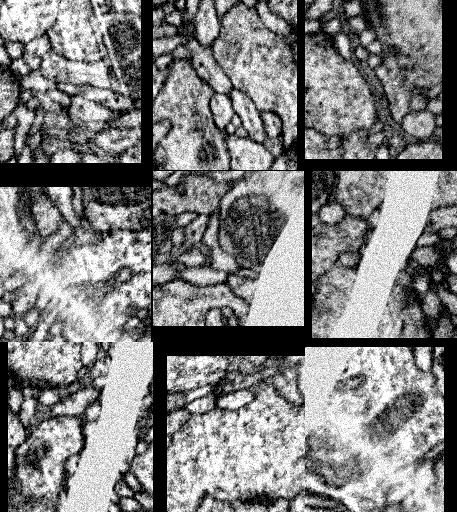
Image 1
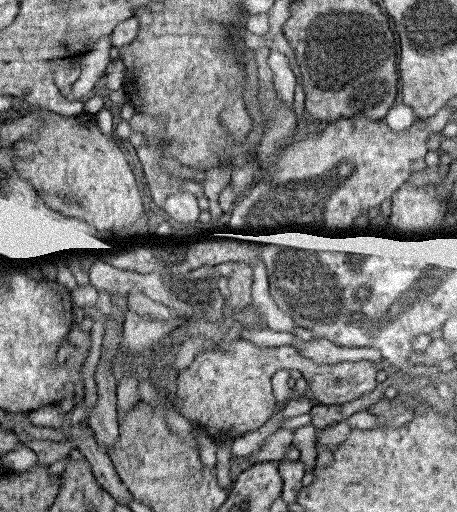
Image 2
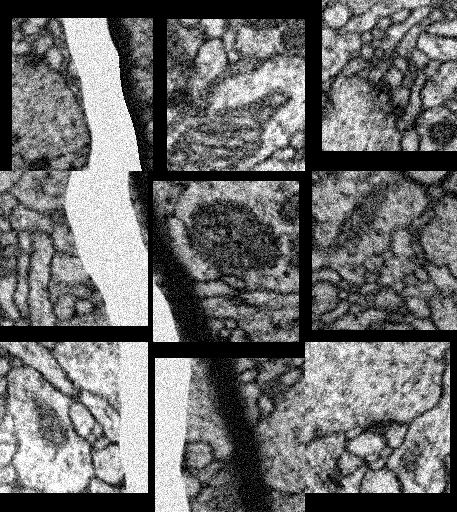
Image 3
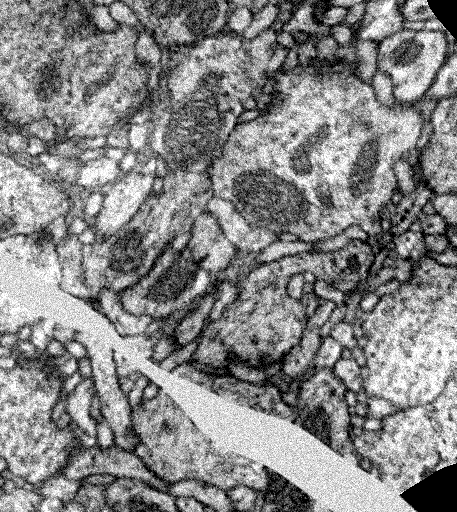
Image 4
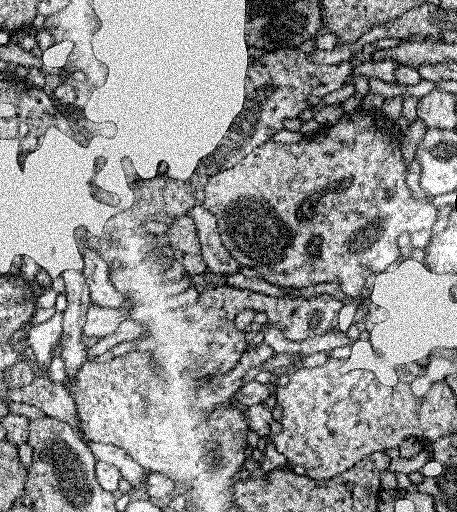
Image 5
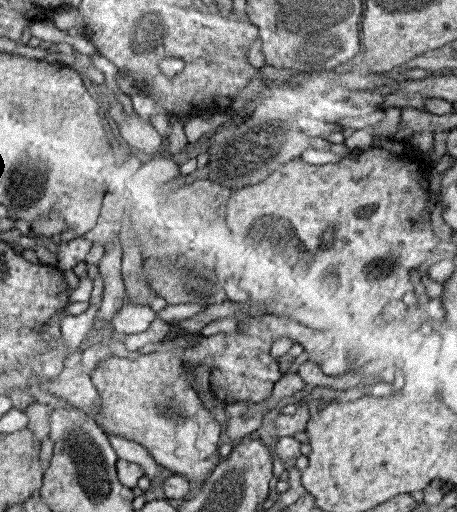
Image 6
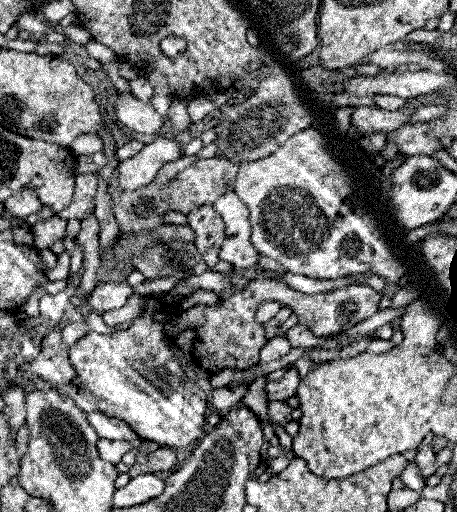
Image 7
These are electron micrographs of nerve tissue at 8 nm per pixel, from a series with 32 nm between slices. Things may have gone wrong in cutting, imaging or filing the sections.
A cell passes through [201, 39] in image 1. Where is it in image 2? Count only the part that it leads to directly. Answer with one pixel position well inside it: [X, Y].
[105, 426]

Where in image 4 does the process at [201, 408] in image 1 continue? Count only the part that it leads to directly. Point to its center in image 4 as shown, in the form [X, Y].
[380, 291]

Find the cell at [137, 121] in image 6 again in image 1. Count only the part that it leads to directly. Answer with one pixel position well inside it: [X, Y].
[421, 126]

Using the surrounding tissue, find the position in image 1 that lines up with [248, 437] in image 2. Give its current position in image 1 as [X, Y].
[55, 391]

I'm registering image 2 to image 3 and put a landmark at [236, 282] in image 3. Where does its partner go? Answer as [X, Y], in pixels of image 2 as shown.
[303, 334]

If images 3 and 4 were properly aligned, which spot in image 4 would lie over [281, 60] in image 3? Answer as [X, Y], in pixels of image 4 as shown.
[199, 41]

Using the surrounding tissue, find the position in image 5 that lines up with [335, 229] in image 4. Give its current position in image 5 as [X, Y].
[309, 282]

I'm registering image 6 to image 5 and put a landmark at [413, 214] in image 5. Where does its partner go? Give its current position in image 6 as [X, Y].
[435, 246]

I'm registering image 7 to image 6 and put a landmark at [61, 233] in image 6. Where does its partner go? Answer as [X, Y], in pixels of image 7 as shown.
[35, 213]

